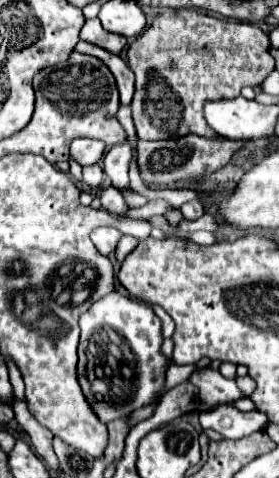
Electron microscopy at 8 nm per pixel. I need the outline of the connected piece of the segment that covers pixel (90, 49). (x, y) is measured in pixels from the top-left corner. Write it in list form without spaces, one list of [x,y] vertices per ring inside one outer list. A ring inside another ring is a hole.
[[[79,41],[75,51],[99,57],[111,69],[111,73],[117,79],[117,89],[121,93],[121,105],[129,105],[131,103],[131,97],[133,97],[133,91],[135,91],[135,87],[133,87],[133,71],[129,69],[129,65],[119,55],[109,53],[109,51],[101,49],[101,47],[97,47],[93,43],[85,43],[85,41]]]

